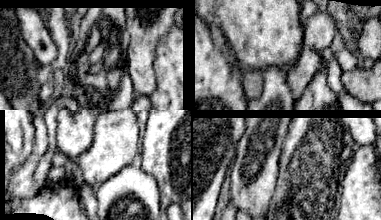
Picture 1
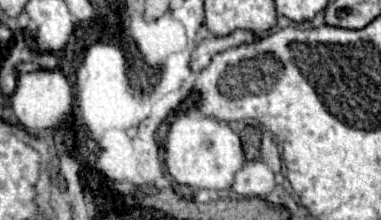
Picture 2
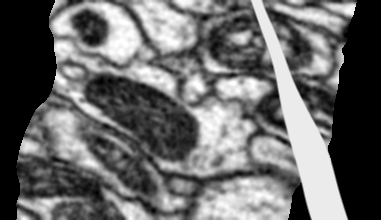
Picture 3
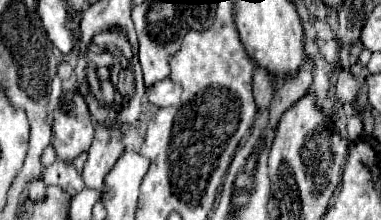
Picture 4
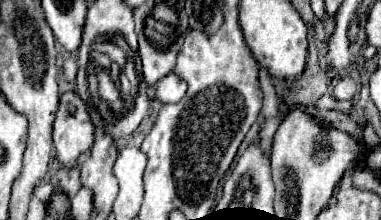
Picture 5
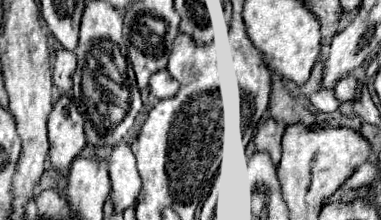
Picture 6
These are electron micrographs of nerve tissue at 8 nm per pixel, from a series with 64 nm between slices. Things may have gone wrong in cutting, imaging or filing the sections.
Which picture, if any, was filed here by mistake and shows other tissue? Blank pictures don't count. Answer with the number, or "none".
2

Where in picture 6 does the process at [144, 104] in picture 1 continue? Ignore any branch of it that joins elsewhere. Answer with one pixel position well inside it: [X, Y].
[161, 85]

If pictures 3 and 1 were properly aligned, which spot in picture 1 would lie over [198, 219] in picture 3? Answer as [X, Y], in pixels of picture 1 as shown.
[287, 59]

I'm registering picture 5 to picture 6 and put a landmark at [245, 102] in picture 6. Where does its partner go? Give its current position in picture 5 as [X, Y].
[239, 103]

